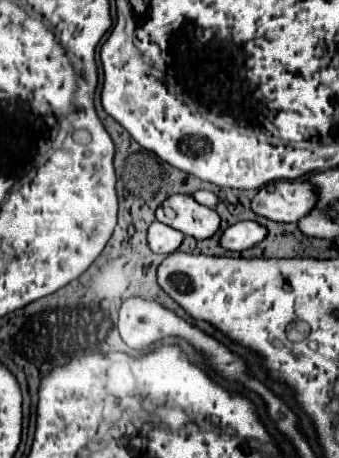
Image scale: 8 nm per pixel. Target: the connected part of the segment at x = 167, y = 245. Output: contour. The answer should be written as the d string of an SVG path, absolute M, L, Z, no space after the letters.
M154 221L148 229L148 245L154 253L170 255L180 247L182 239L184 239L184 235L180 231L172 229L170 225L164 225L160 221Z

